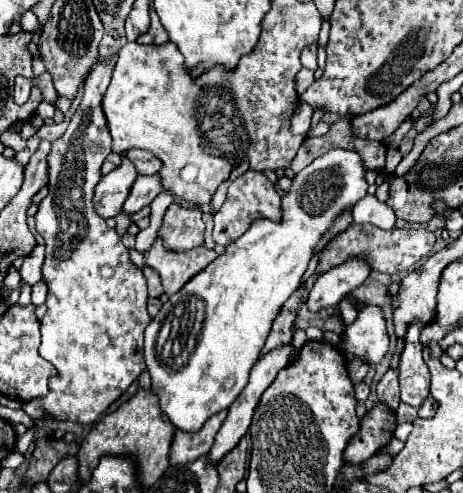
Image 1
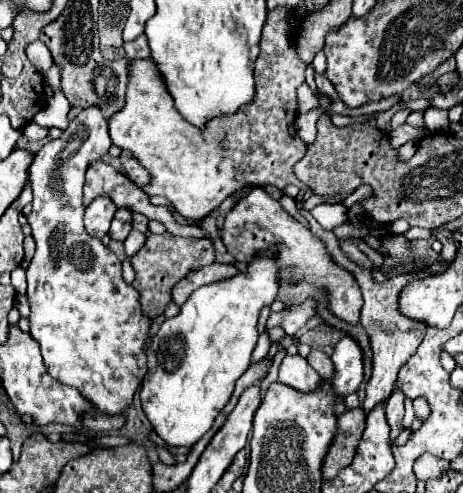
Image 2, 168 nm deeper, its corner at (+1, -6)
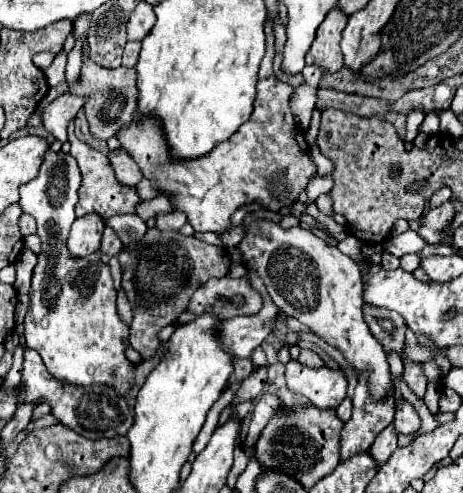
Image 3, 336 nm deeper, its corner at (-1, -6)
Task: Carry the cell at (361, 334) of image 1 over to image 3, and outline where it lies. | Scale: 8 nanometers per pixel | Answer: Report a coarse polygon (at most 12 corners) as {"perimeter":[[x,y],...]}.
{"perimeter":[[291,359],[287,387],[319,409],[335,409],[347,395],[341,369],[311,369]]}

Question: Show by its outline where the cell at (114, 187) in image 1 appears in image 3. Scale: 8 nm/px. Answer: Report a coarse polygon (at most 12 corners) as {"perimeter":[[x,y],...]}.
{"perimeter":[[97,213],[79,217],[69,235],[75,257],[95,253],[105,219]]}

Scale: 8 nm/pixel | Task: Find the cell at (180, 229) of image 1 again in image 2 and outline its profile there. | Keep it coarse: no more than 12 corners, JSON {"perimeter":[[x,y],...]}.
{"perimeter":[[149,235],[131,257],[143,315],[155,319],[171,289],[215,263],[207,239]]}

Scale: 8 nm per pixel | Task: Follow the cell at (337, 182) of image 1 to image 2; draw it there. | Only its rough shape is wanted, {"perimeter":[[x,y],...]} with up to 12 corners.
{"perimeter":[[275,247],[199,287],[147,349],[141,407],[195,445],[251,363]]}

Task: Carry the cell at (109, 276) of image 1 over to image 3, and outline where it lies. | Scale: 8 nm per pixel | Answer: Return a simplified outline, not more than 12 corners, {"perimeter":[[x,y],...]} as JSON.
{"perimeter":[[47,151],[21,189],[41,253],[25,345],[55,379],[127,397],[129,325],[99,253],[67,249],[81,173]]}

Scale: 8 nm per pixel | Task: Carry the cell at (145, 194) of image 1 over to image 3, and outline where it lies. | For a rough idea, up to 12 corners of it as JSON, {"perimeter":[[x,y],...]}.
{"perimeter":[[107,225],[101,239],[101,251],[117,255],[123,249],[117,233]]}

